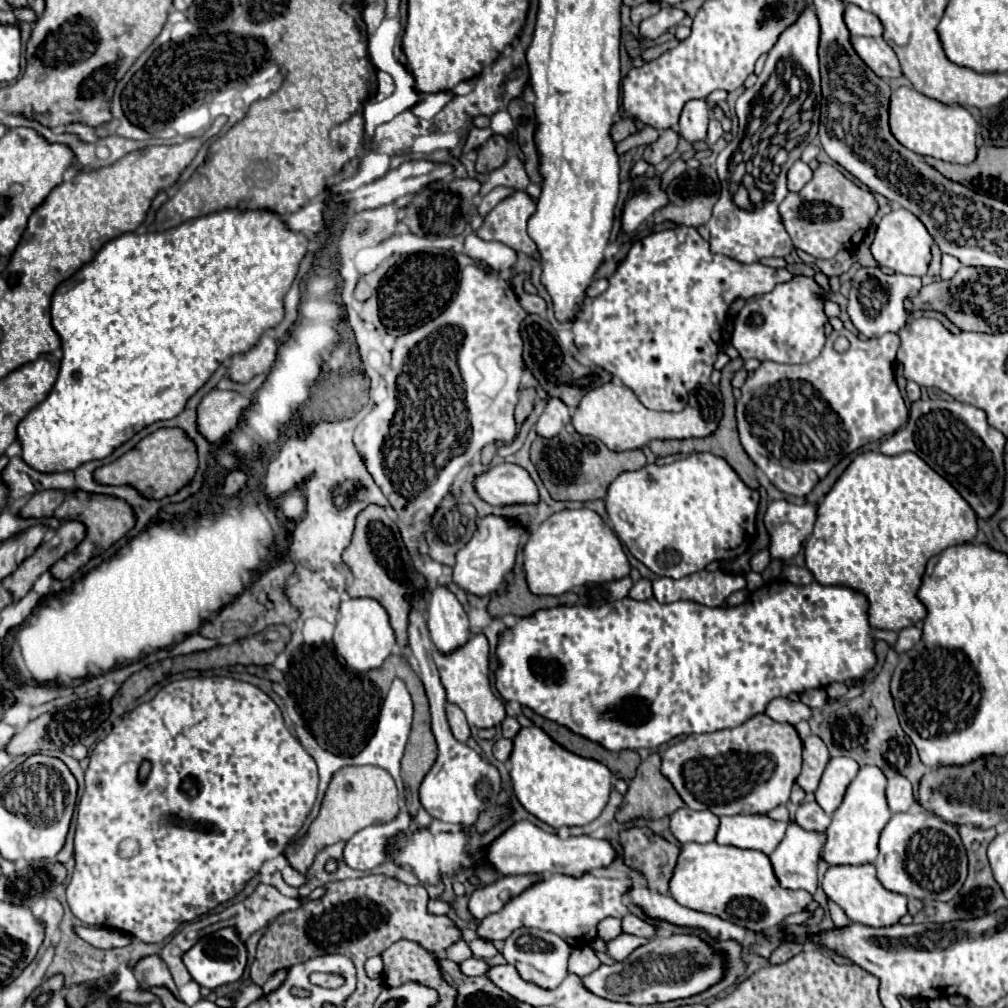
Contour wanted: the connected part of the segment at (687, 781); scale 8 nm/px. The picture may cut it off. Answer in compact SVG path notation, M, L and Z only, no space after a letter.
M756 714L740 726L714 734L690 734L670 746L662 756L662 774L672 782L684 804L692 810L726 814L768 814L772 808L790 800L792 784L802 768L802 742L796 728L788 722L774 722L766 714Z

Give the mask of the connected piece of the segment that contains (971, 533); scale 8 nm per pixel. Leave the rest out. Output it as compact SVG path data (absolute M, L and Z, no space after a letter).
M862 452L862 454L858 454L850 462L850 466L842 472L842 476L832 486L832 490L818 504L818 516L816 516L814 532L806 538L806 544L804 544L806 568L814 574L816 582L820 582L824 586L848 586L848 588L864 594L868 598L868 604L870 604L868 606L868 622L870 622L872 628L900 632L902 628L912 626L912 624L916 624L916 622L926 618L926 608L916 598L916 592L918 592L918 586L922 582L922 574L924 574L928 558L932 558L934 554L940 554L946 546L954 546L954 544L962 544L962 542L974 540L976 530L978 530L978 526L976 526L976 512L970 508L970 504L952 488L952 484L948 484L938 472L934 472L920 456L916 456L914 452L904 452L904 454L898 454L898 456L884 456L880 452Z

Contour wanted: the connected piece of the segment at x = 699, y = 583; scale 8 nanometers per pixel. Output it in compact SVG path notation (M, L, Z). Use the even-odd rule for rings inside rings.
M700 570L680 580L672 578L656 578L652 580L654 598L660 604L670 604L678 600L692 600L702 606L722 606L732 592L744 588L744 576L740 574L726 574L722 570L708 572Z

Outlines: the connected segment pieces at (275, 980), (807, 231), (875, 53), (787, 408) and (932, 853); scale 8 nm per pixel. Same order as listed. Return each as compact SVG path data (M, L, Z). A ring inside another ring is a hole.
M281 969L271 975L268 980L263 985L263 991L265 994L269 994L270 992L276 990L286 979L288 974L288 970Z
M820 164L814 170L812 180L800 192L788 192L778 210L794 248L804 250L814 258L834 258L838 250L858 248L878 210L878 202L870 190L856 186L838 168Z
M882 36L878 38L852 38L852 44L858 56L868 64L868 68L880 78L896 78L900 76L900 64L894 50L884 42Z
M840 330L828 336L816 360L796 366L764 362L746 378L742 398L736 402L740 442L780 492L806 496L846 454L894 434L908 420L906 404L894 382L898 346L896 334L860 340L852 332ZM838 336L846 336L850 342L844 354L832 348Z
M926 812L892 814L880 834L880 854L876 872L882 886L890 892L928 902L950 902L962 888L968 874L968 858L958 830Z

